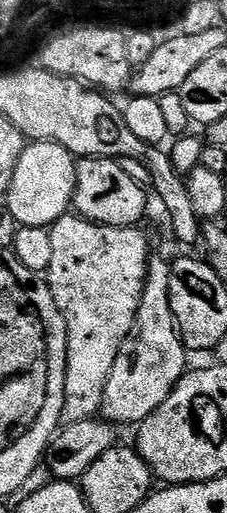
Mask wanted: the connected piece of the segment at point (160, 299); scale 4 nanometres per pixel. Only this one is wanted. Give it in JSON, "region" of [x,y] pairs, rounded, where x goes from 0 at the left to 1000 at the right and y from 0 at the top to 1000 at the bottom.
{"region":[[[665,505],[643,520],[643,548],[581,628],[581,643],[493,713],[493,729],[458,752],[445,817],[507,828],[604,830],[683,803],[758,768],[828,723],[828,680],[784,649],[784,630],[758,612],[749,579],[753,509]]]}

